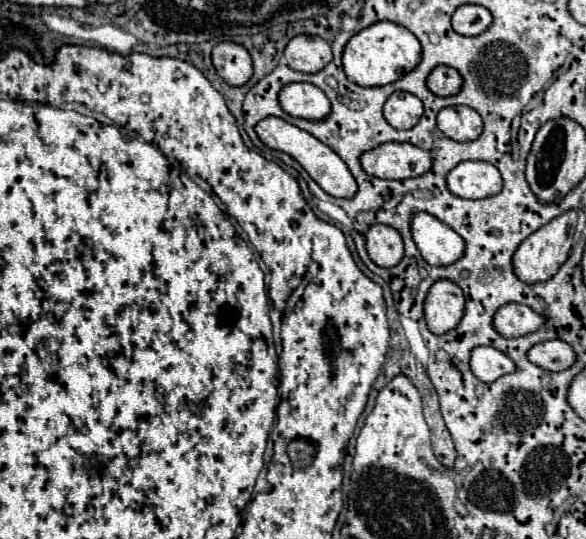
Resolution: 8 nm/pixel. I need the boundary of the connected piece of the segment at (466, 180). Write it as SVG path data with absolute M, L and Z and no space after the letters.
M463 161L447 175L447 187L463 199L483 199L497 195L503 187L501 173L487 161Z

